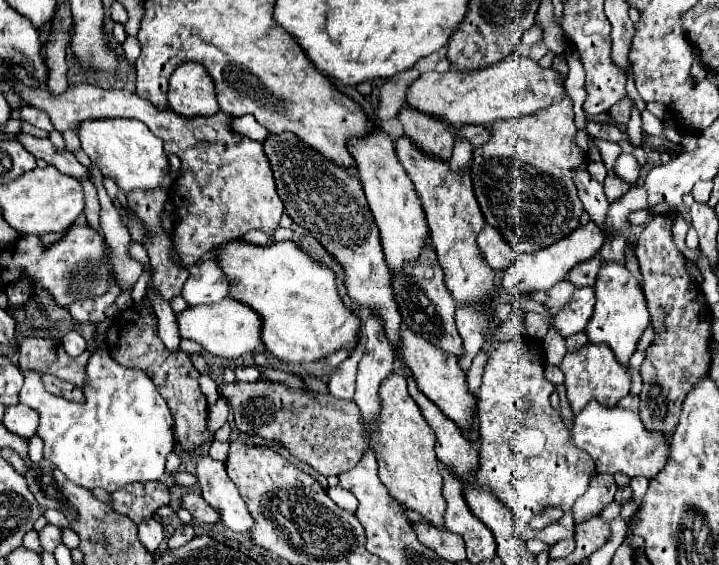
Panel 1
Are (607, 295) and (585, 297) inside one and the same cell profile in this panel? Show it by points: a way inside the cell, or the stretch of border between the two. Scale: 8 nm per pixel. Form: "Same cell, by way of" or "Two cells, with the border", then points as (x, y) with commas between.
Two cells, with the border (585, 331), (588, 322), (592, 319), (592, 314), (594, 313), (594, 308), (597, 300), (596, 289), (593, 286)

